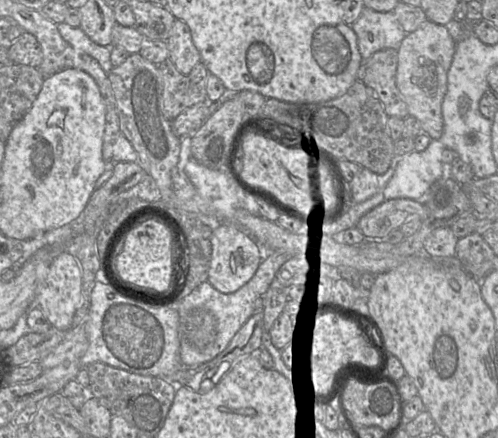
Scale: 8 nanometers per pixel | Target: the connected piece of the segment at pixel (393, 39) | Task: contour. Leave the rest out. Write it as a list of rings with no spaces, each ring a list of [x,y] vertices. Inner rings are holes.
[[[364,7],[358,19],[351,24],[357,35],[357,42],[363,61],[375,52],[398,49],[407,34],[393,11],[378,12]]]

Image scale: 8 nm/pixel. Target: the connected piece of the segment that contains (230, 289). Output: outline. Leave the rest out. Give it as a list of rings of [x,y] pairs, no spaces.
[[[215,224],[211,236],[211,259],[207,282],[222,294],[231,294],[244,286],[255,274],[264,257],[259,243],[245,231],[230,224]]]

